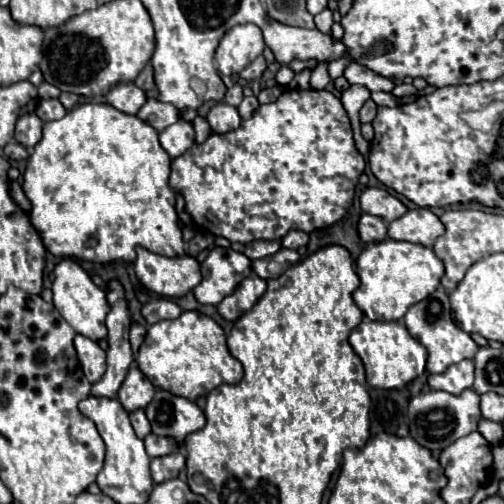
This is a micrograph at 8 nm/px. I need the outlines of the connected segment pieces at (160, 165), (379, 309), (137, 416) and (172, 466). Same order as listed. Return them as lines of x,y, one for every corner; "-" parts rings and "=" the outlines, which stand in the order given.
83,103
83,105
75,105
71,111
67,111
67,115
63,119
57,121
49,121
43,125
43,139
35,145
33,155
29,157
27,163
27,171
25,171
25,181
23,181
23,191
31,201
31,223
33,227
41,233
43,245
57,257
79,257
79,259
87,259
87,261
115,261
115,259
125,259
125,261
133,261
135,259
135,249
139,245
143,245
145,249
165,255
165,257
183,257
185,255
185,241
181,237
181,229
177,225
177,213
175,213
175,193
169,187
169,165
171,165
171,157
167,155
167,151
161,147
159,143
159,133
155,129
151,129
151,125
147,125
145,121
139,121
137,115
127,115
119,109
115,109
109,103
=
383,239
365,245
357,257
355,271
361,279
361,285
353,293
353,301
371,321
401,321
411,305
423,301
437,289
445,273
443,263
433,249
395,239
=
137,409
137,411
131,413
131,425
133,425
137,437
141,437
141,439
151,433
151,425
149,425
149,421
147,421
143,409
=
171,453
167,457
155,457
151,459
151,477
155,483
163,483
167,479
173,479
181,473
185,467
185,455

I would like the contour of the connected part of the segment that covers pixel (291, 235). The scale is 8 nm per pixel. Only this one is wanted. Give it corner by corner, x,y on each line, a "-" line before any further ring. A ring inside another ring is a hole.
289,231
289,233
281,239
281,245
283,245
285,249
299,249
299,247
307,245
307,241
309,241
309,235
307,235
307,233
303,233
303,231

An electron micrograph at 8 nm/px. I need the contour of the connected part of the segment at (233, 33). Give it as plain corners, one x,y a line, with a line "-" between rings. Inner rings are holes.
253,23
235,25
219,41
219,47
215,51
217,69
223,75
239,73
255,57
259,57
263,53
263,47
265,47
263,33
257,25
253,25

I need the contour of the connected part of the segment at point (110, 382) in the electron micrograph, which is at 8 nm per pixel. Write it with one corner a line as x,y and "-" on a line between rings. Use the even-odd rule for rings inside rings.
117,279
107,283
107,301
109,301
109,315
107,315
107,371
105,375
93,385
91,393
101,397
115,397
117,389
121,387
127,369
133,361
131,345
129,345
129,329
131,329
131,313
125,301
123,287

